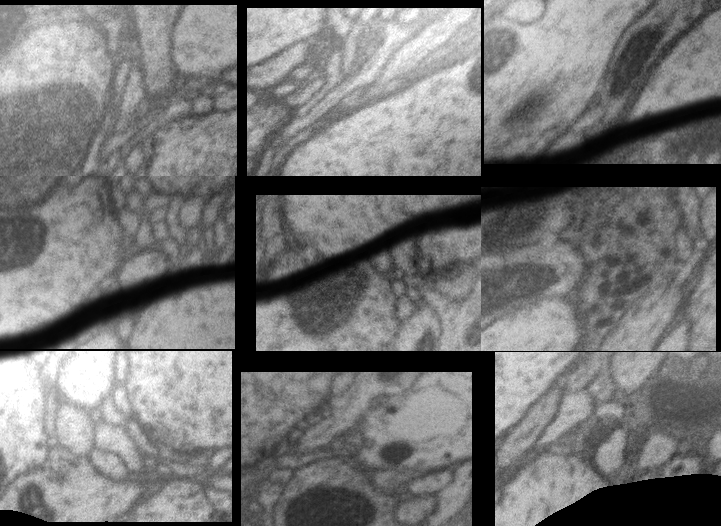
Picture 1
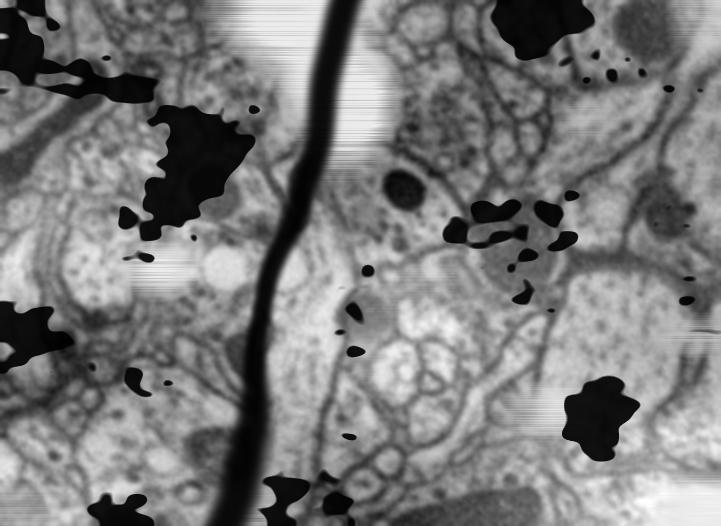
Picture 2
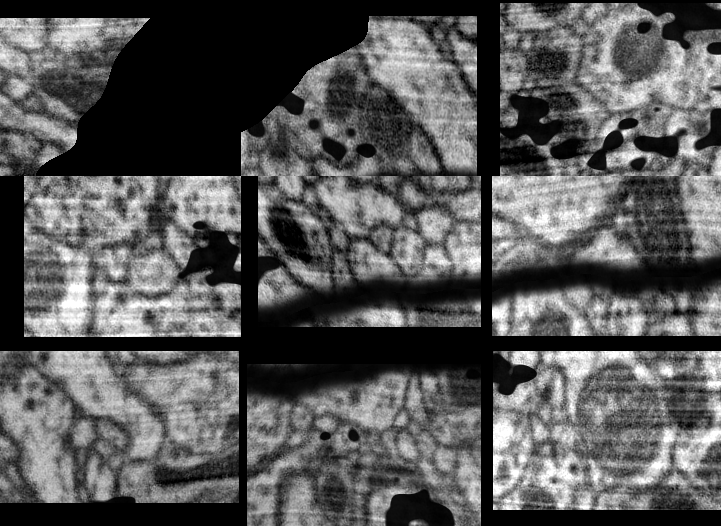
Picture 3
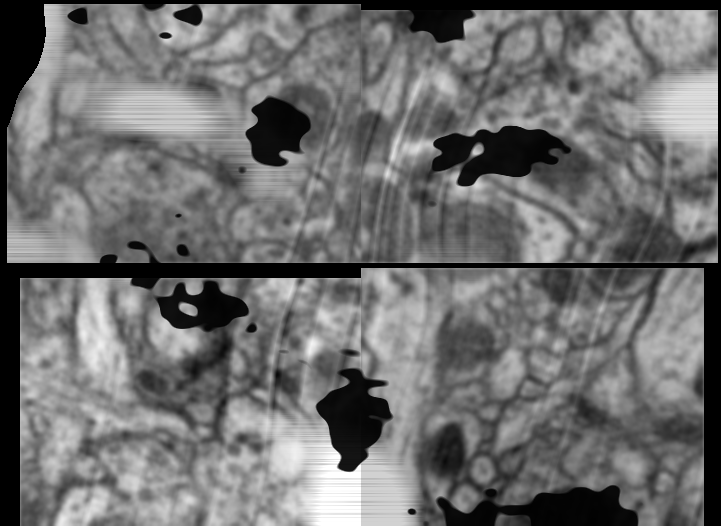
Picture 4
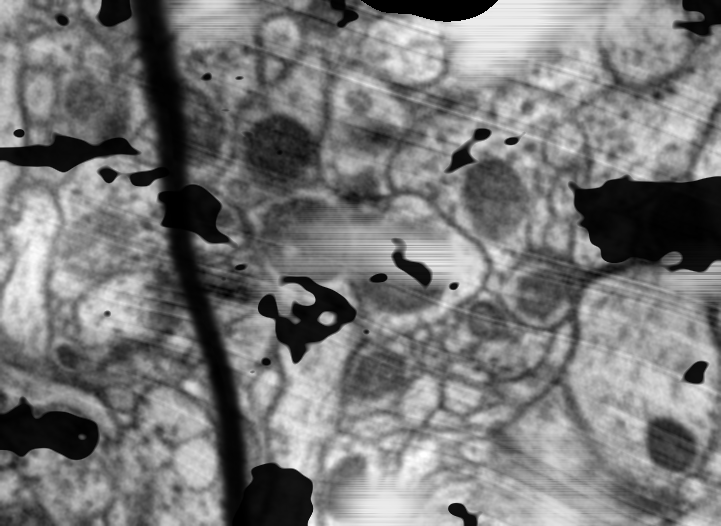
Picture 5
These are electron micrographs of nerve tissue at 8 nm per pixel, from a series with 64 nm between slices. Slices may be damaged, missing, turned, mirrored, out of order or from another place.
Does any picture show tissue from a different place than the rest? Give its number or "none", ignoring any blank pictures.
1

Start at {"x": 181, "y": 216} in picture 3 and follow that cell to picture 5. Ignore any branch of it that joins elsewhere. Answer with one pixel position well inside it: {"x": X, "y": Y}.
{"x": 567, "y": 62}

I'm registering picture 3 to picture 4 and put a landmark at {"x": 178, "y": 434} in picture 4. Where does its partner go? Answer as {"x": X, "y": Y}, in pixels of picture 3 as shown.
{"x": 308, "y": 435}

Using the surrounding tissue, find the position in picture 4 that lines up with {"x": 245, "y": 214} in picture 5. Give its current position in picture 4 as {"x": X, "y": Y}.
{"x": 338, "y": 194}

